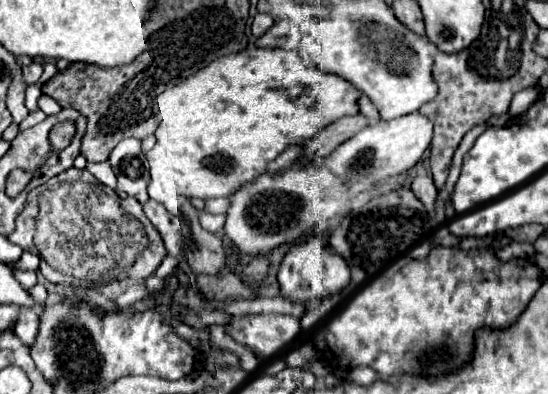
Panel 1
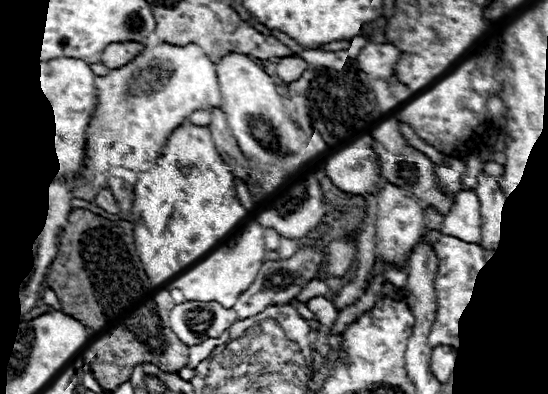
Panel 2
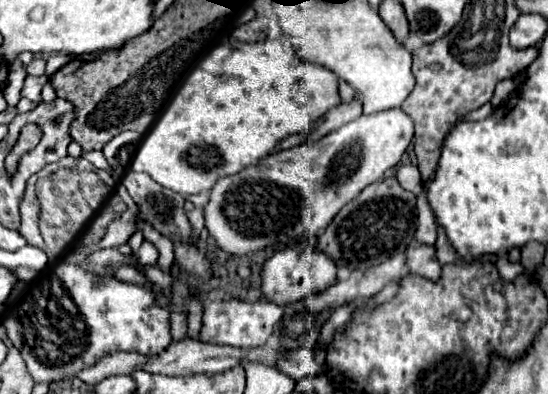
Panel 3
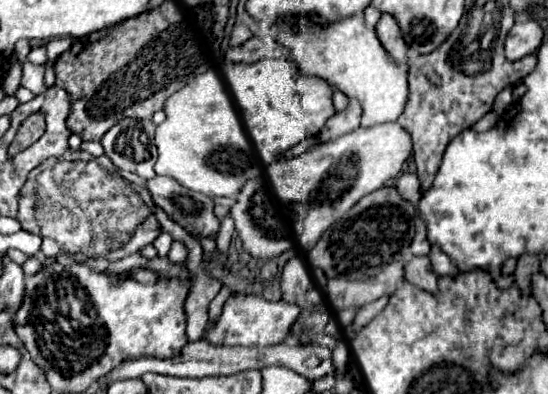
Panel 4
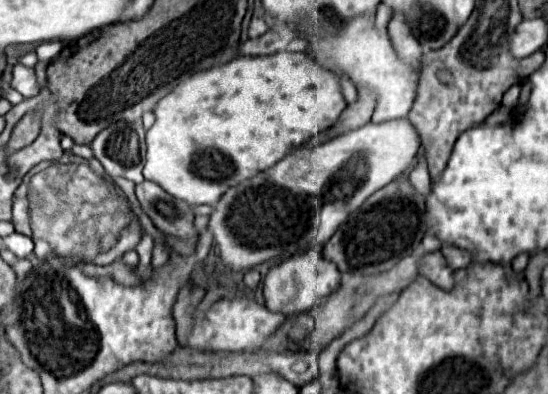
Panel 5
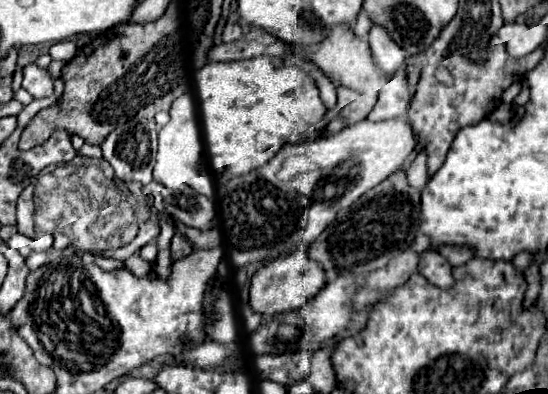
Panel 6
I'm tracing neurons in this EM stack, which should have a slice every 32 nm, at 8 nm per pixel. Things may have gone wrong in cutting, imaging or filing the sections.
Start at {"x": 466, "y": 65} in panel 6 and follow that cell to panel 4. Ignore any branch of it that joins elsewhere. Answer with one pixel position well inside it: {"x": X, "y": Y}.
{"x": 454, "y": 87}

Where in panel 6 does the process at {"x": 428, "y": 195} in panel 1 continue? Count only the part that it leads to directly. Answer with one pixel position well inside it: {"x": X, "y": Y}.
{"x": 417, "y": 174}

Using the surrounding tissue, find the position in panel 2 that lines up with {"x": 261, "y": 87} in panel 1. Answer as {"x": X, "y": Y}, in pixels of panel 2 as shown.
{"x": 172, "y": 214}

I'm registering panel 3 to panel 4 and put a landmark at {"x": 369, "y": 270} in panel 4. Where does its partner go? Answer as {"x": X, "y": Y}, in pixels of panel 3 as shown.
{"x": 375, "y": 260}

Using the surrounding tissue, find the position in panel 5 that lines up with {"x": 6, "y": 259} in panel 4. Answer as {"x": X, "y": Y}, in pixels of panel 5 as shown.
{"x": 0, "y": 262}

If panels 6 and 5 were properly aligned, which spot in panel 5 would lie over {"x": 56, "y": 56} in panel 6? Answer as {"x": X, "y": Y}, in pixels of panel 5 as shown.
{"x": 43, "y": 55}

